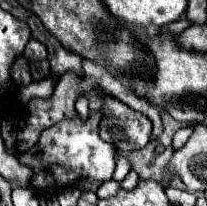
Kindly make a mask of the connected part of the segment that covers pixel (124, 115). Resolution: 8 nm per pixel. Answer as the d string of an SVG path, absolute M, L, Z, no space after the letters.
M114 98L104 102L102 112L104 118L100 126L100 138L104 142L114 144L122 152L134 152L148 144L152 134L150 118Z

